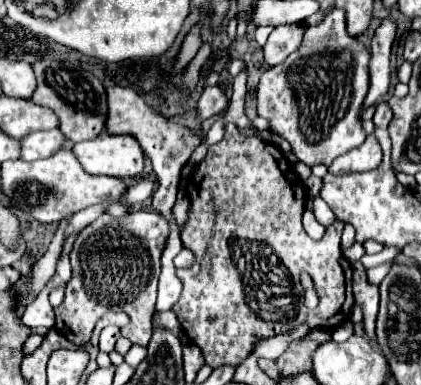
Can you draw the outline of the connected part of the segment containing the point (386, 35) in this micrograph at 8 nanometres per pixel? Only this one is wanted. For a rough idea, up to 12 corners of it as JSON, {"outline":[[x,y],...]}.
{"outline":[[394,18],[376,28],[370,48],[370,92],[364,108],[390,86]]}

